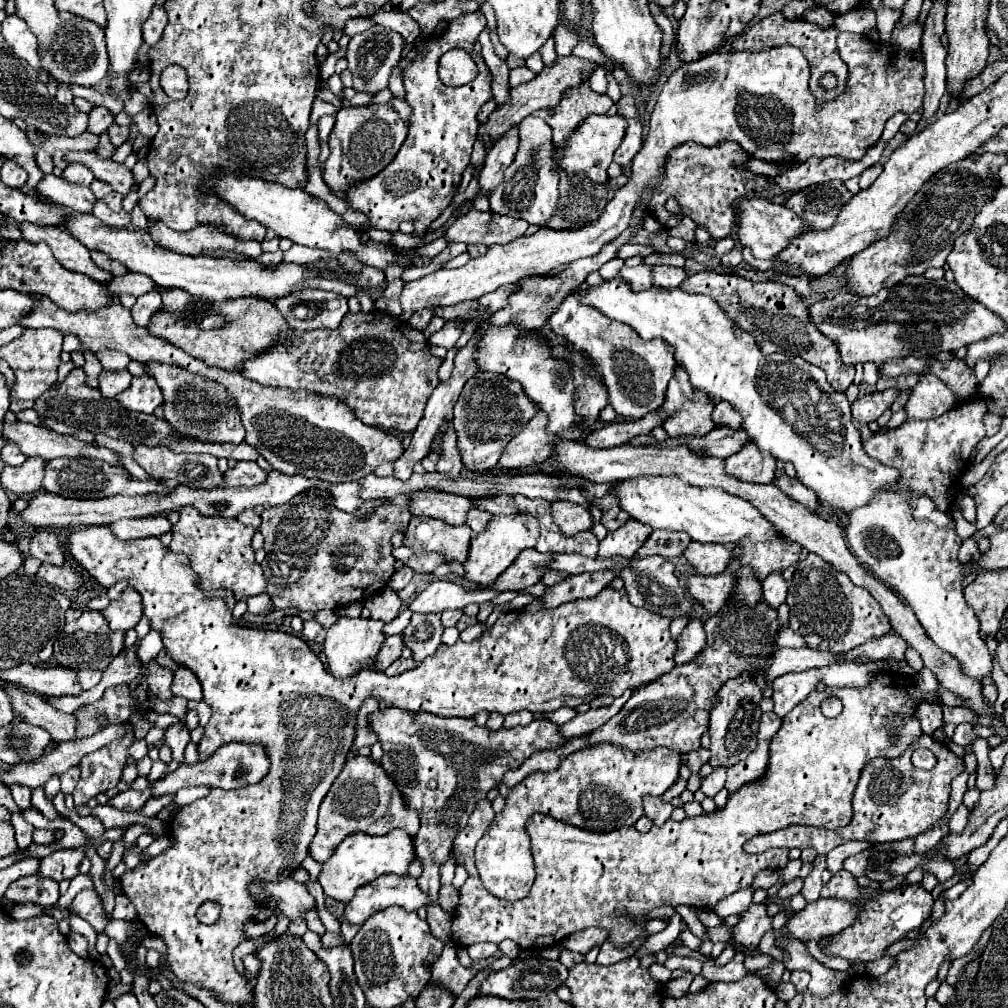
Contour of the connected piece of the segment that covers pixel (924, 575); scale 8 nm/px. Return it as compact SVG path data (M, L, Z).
M882 489L882 493L876 493L868 505L848 513L846 539L858 561L880 577L896 595L904 597L926 635L958 661L966 677L982 683L982 679L992 673L992 657L980 637L980 623L964 601L964 565L956 557L962 539L952 527L936 527L930 521L916 521L908 505L908 493Z

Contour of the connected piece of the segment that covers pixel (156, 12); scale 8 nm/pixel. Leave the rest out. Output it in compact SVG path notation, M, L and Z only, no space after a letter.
M156 5L150 13L150 17L144 21L142 25L142 35L144 35L144 43L146 45L156 45L160 41L160 35L164 31L168 23L168 15L166 9L162 5Z

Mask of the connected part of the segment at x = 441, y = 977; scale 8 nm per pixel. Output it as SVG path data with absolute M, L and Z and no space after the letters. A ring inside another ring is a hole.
M446 947L452 951L454 957L446 957L446 953L442 953L442 957L434 963L432 967L432 983L440 983L442 987L448 987L450 991L456 991L456 995L460 995L464 991L464 987L468 985L468 981L482 971L482 967L488 967L496 957L502 957L502 951L496 951L492 957L482 959L482 961L474 961L472 967L462 967L460 961L456 959L456 951L454 947Z

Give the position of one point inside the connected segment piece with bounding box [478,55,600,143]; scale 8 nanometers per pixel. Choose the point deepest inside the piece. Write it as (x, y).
(548, 87)

